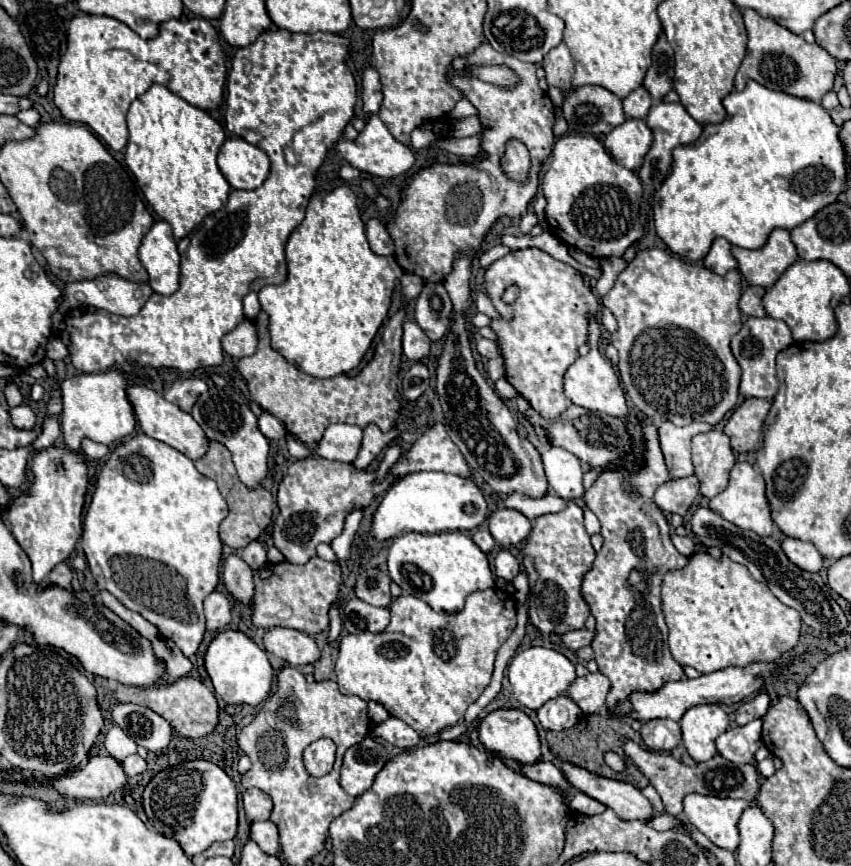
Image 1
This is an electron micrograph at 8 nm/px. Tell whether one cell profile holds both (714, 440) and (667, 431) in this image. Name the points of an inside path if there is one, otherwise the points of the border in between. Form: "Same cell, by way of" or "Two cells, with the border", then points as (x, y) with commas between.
Two cells, with the border (694, 474), (694, 465), (692, 462), (692, 440), (694, 440), (694, 438), (696, 436), (699, 436), (700, 434), (714, 430), (715, 427)

